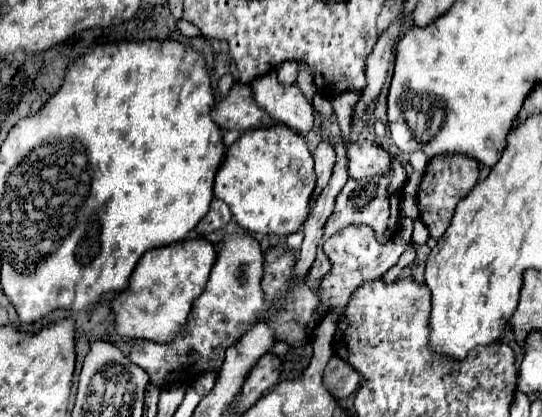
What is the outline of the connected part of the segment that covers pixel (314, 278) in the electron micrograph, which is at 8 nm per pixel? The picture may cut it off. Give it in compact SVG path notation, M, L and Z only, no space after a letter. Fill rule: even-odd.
M322 246L318 248L318 254L316 254L316 260L308 272L308 284L320 284L322 276L326 276L326 272L330 270L330 262L328 262L328 256L322 252Z

